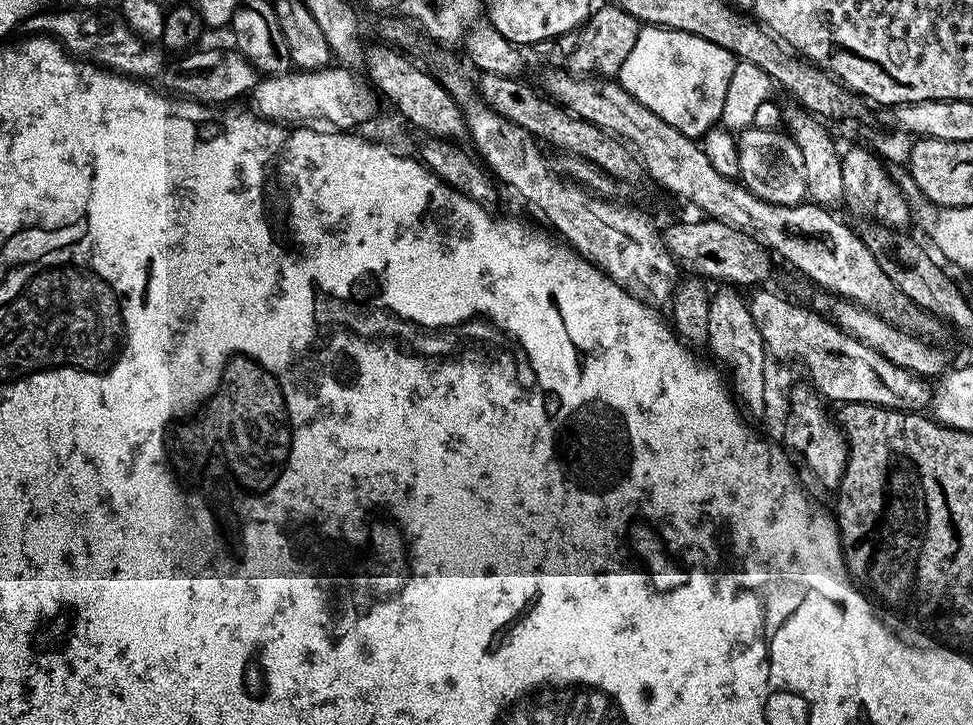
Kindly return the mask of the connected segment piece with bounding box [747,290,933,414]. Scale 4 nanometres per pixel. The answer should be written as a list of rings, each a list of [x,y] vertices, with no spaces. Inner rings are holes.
[[[764,290],[753,291],[756,293],[747,297],[747,304],[750,313],[753,314],[754,323],[764,339],[767,353],[776,356],[781,362],[797,360],[808,371],[808,376],[812,379],[811,387],[825,401],[836,400],[837,405],[874,404],[877,408],[894,408],[909,414],[919,413],[931,405],[933,389],[925,377],[915,376],[912,372],[902,370],[902,366],[894,366],[890,358],[882,358],[878,350],[870,350],[866,342],[858,342],[858,338],[846,334],[832,323],[831,319],[824,317],[823,320],[818,313],[811,312],[808,308],[799,308],[798,305],[791,304],[786,297],[779,296],[776,292],[760,291]]]

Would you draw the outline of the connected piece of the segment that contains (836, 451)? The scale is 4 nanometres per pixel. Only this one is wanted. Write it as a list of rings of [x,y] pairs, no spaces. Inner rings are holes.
[[[811,387],[795,388],[791,389],[792,413],[789,414],[788,425],[784,428],[783,447],[797,461],[804,460],[804,468],[814,483],[832,490],[839,489],[844,467],[848,464],[848,441],[844,439],[837,421],[828,417],[828,412],[824,409],[825,401]]]

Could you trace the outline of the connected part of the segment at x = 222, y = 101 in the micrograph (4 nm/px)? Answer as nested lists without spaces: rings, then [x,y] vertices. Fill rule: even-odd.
[[[220,48],[193,50],[167,65],[158,80],[165,93],[185,100],[196,100],[199,104],[209,106],[228,106],[239,96],[247,97],[252,87],[262,78],[256,67],[238,51],[223,52]],[[201,51],[201,52],[200,52]]]

